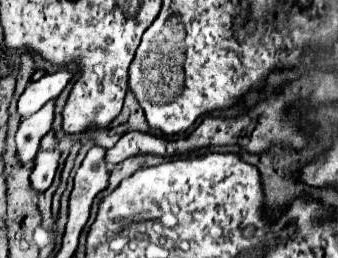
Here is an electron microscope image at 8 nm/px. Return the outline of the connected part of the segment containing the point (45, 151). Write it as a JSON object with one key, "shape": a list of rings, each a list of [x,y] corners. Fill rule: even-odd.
{"shape":[[[54,134],[44,136],[44,140],[40,142],[36,160],[34,160],[32,174],[30,174],[30,188],[34,188],[36,192],[48,190],[48,186],[54,178],[54,172],[58,168],[58,158],[60,158],[58,140],[54,138]]]}

